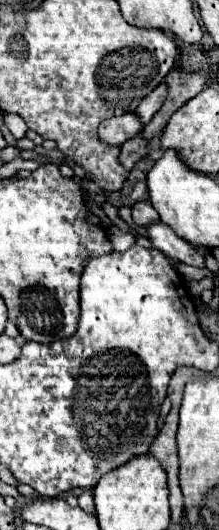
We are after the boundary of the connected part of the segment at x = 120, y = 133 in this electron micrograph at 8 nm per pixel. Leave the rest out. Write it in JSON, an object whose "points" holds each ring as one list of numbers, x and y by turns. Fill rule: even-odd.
{"points":[[122,114,118,118,110,118,104,120,98,128,98,136,100,140,108,142,108,144,124,144,126,140,134,138,138,132,142,132,144,124,140,122,140,118,136,114]]}

